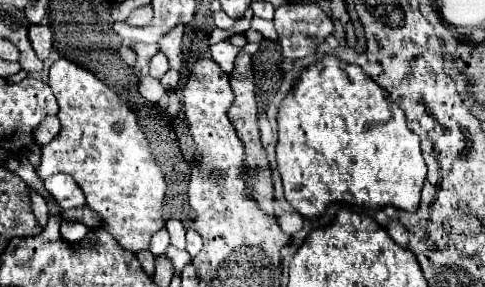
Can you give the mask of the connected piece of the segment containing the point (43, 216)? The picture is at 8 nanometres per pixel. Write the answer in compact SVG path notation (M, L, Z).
M31 189L31 203L33 203L33 213L35 213L41 229L45 229L47 227L47 221L49 221L49 209L47 209L45 199L37 191Z

